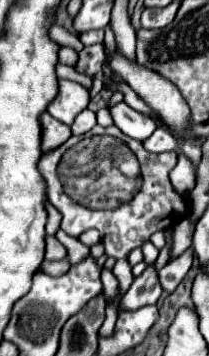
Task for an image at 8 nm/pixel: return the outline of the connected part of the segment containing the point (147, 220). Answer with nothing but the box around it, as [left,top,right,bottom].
[39,125,187,291]

